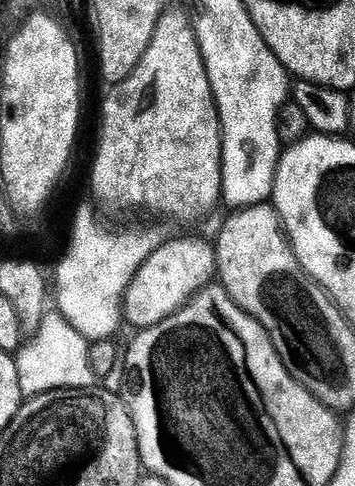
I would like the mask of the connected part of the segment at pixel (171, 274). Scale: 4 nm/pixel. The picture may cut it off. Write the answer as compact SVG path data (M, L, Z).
M170 241L167 245L159 244L151 253L150 258L138 268L138 273L132 279L132 283L126 288L126 300L124 302L124 321L127 326L149 327L164 323L170 317L175 316L182 306L195 297L201 289L205 289L216 277L215 248L200 241Z

